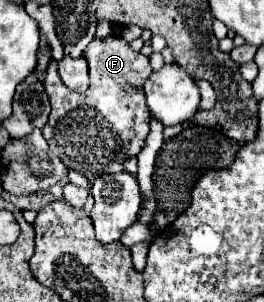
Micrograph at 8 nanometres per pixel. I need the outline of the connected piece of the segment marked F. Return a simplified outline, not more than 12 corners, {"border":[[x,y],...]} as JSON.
{"border":[[93,40],[85,94],[45,74],[43,136],[93,182],[123,172],[151,122],[149,58]]}

